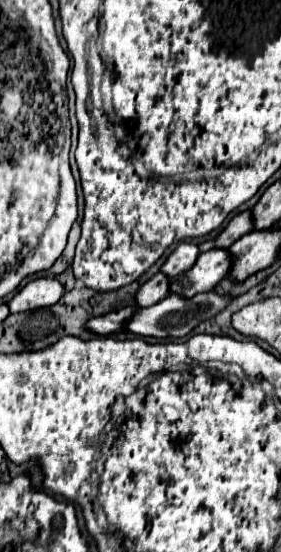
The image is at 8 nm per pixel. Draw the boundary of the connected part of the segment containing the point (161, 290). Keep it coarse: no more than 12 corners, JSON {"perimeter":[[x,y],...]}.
{"perimeter":[[156,273],[136,293],[136,307],[150,307],[168,295],[170,279]]}

